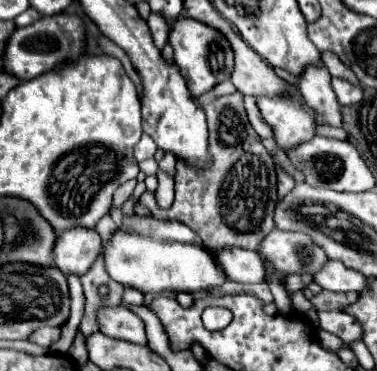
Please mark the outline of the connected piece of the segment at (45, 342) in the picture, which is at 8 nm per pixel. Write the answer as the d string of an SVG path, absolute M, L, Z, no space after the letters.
M42 327L42 329L38 329L32 337L30 337L30 341L34 341L34 343L38 343L38 345L42 345L42 347L50 347L52 343L56 343L60 339L60 327Z

